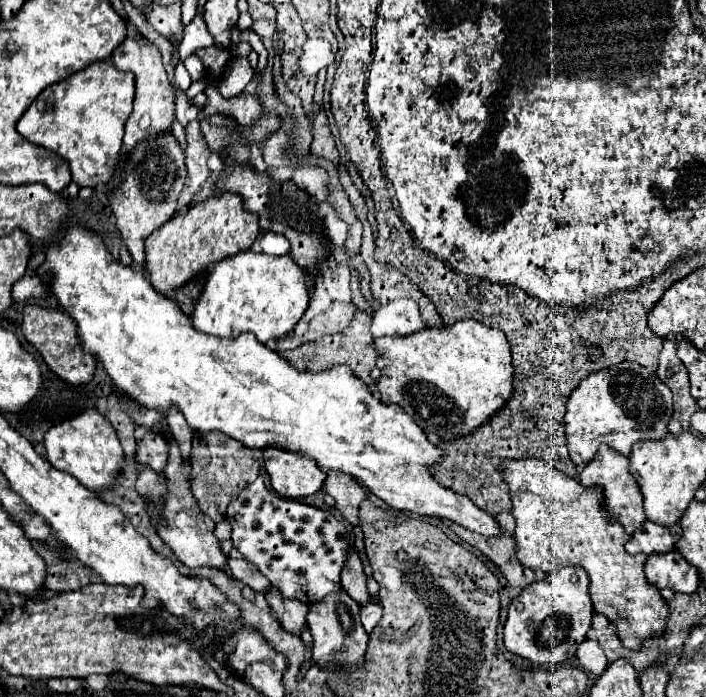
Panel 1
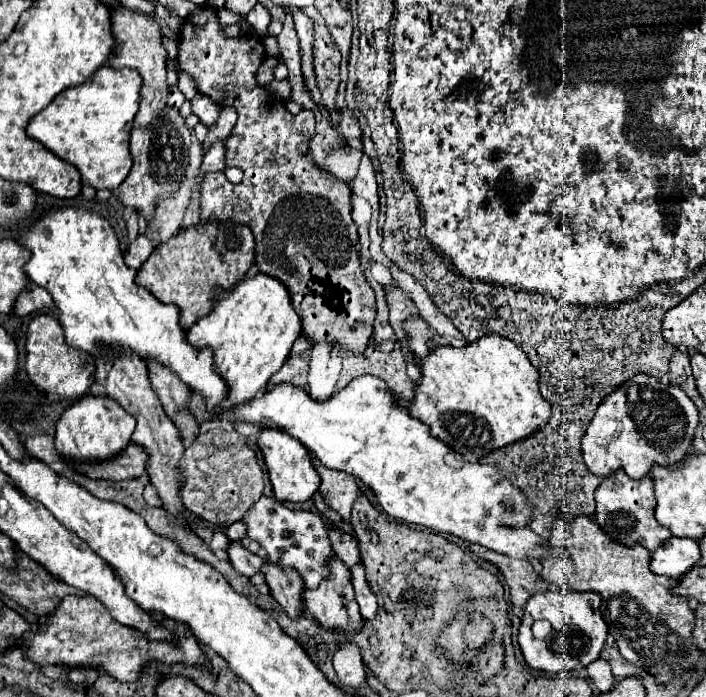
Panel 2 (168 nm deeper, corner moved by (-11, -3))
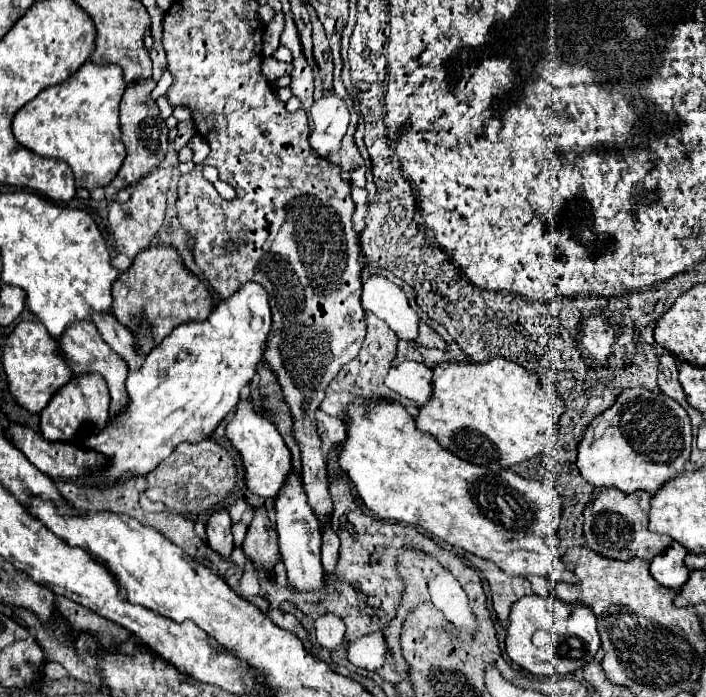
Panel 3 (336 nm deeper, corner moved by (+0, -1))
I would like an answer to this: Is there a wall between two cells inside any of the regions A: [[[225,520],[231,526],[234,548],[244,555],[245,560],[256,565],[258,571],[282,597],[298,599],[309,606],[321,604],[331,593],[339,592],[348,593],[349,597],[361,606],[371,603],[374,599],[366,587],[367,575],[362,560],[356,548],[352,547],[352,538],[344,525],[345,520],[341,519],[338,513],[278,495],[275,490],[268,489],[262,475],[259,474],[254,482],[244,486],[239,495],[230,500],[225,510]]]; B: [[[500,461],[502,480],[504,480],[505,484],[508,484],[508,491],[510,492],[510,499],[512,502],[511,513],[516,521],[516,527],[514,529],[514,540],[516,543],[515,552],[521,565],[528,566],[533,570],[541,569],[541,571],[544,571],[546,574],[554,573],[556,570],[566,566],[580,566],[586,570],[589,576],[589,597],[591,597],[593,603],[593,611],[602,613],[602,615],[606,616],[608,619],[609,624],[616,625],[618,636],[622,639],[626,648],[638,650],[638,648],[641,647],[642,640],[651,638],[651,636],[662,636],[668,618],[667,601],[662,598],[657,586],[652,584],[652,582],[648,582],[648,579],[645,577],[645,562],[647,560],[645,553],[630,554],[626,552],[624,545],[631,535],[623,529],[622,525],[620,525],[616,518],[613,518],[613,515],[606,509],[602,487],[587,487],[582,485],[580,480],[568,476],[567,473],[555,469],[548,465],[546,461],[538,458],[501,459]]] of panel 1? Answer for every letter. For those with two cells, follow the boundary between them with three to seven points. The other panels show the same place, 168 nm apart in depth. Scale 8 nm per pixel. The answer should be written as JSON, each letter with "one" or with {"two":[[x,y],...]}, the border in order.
{"A":{"two":[[352,547],[348,551],[346,563],[339,575],[343,591]]},"B":"one"}

